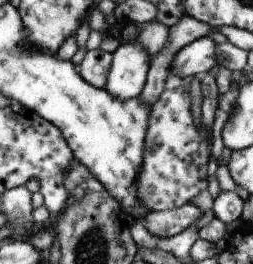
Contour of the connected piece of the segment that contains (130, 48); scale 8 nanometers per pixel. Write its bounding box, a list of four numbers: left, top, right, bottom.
[105,42,149,100]

